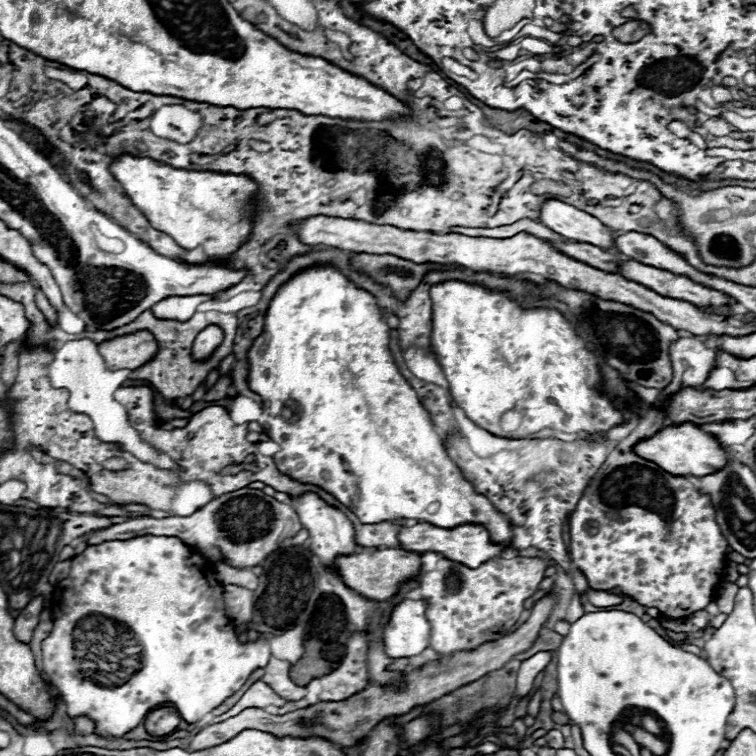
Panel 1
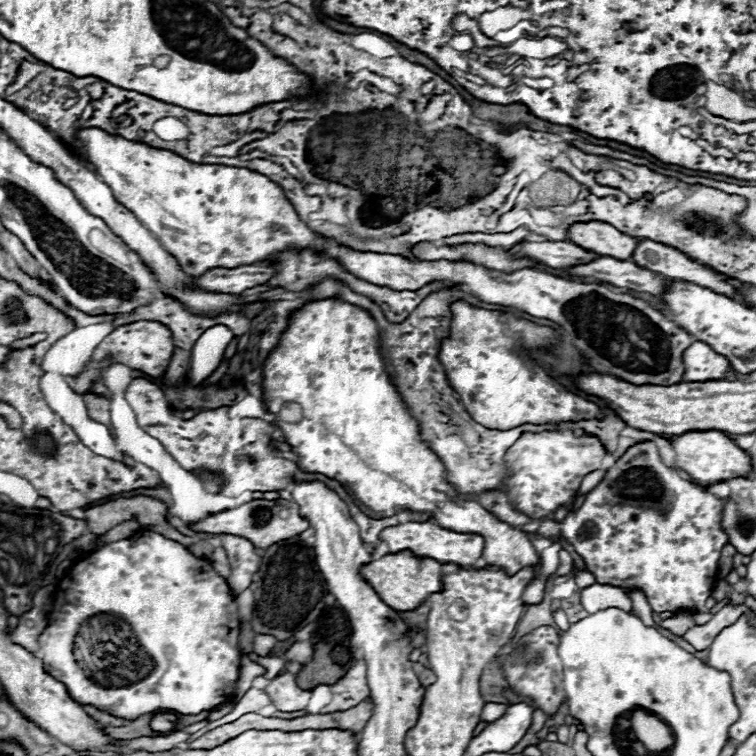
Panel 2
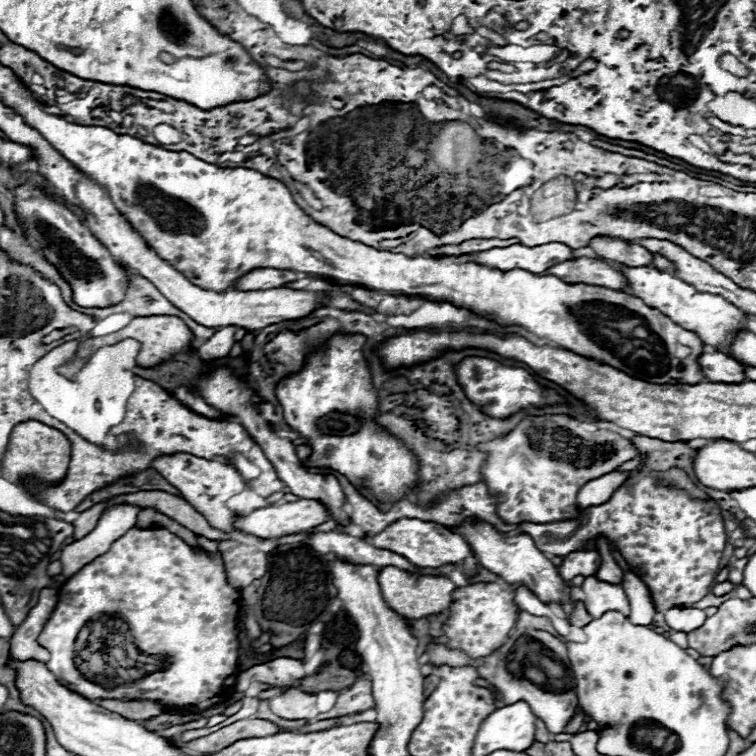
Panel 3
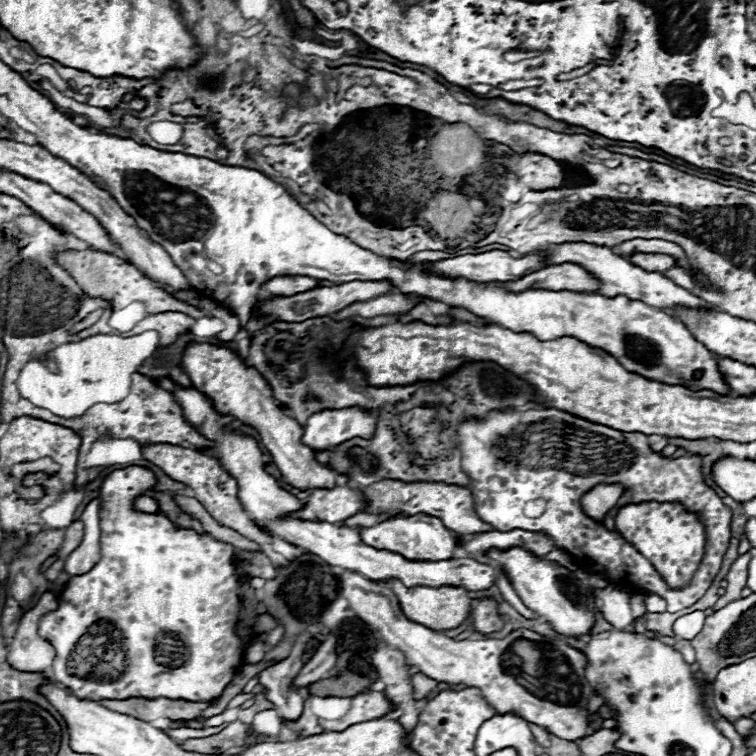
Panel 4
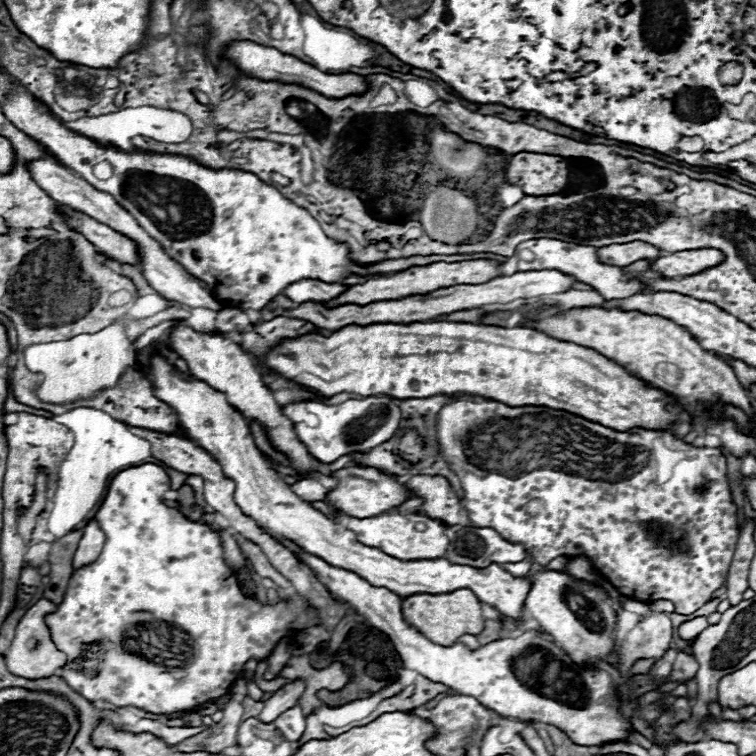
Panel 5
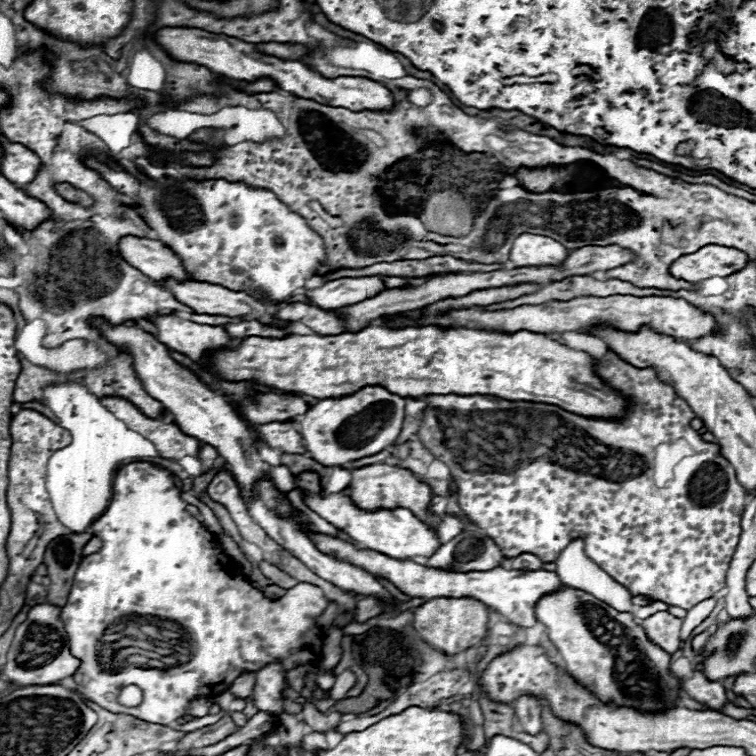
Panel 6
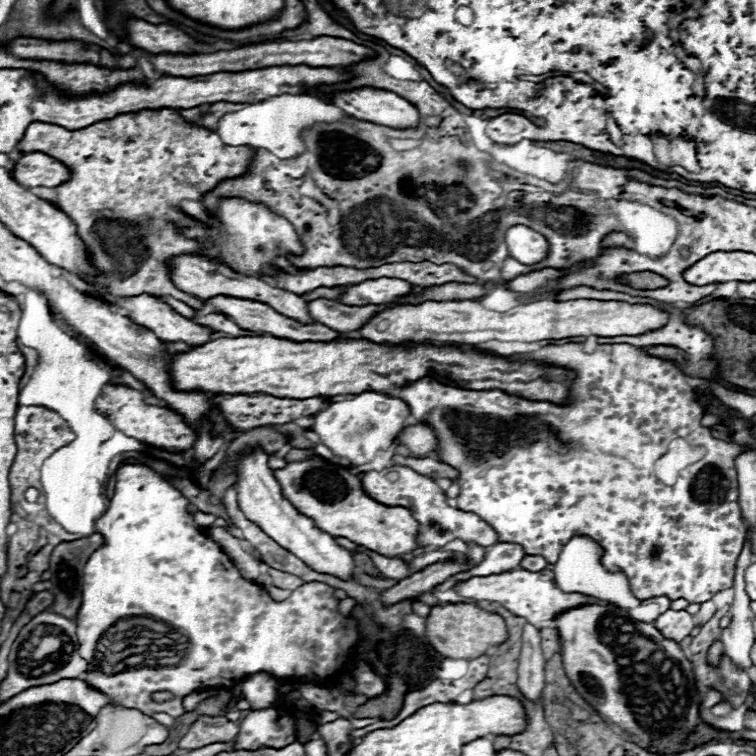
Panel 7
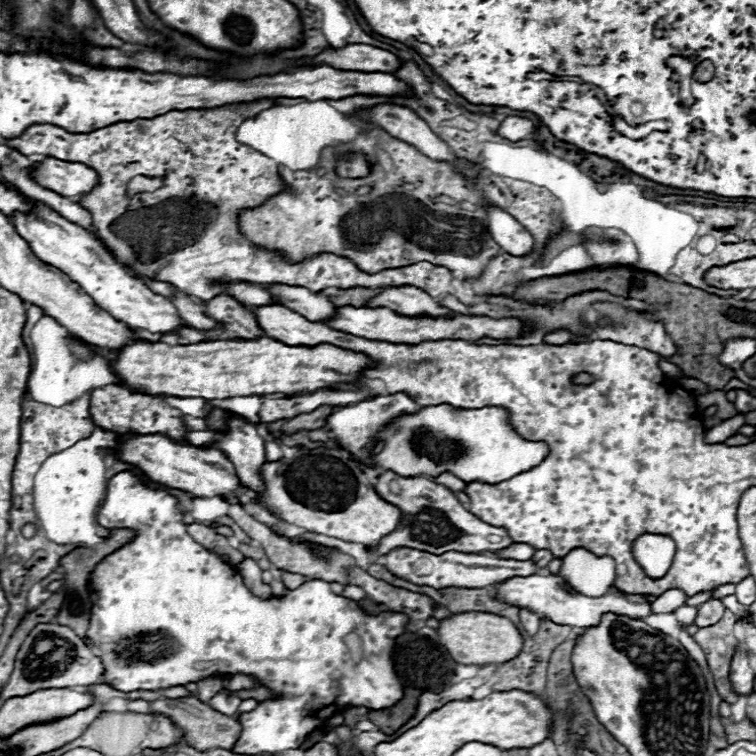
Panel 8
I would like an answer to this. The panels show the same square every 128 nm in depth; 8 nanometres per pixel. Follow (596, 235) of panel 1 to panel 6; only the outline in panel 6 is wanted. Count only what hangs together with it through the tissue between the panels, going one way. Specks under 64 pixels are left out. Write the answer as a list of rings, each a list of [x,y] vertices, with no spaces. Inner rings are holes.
[[[708,244],[694,254],[678,258],[670,266],[670,274],[674,278],[698,284],[714,276],[722,276],[722,278],[730,276],[742,270],[746,264],[748,264],[746,252],[736,250],[736,248],[718,246],[718,244]]]

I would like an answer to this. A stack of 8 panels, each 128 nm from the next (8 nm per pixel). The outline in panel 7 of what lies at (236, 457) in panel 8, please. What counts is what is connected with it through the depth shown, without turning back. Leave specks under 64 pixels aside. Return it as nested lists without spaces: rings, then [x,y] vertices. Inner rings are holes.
[[[254,448],[250,454],[242,456],[236,464],[236,486],[238,486],[238,504],[248,520],[258,524],[276,544],[294,552],[302,562],[306,562],[312,570],[322,574],[332,574],[342,580],[354,576],[352,554],[340,548],[334,538],[314,526],[314,522],[302,516],[284,496],[282,490],[268,468],[268,454],[262,448]]]

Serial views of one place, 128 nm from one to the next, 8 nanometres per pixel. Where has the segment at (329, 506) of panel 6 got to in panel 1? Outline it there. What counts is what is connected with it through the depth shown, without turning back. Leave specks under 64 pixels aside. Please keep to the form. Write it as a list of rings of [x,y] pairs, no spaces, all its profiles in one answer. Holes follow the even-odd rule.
[[[420,522],[416,526],[402,526],[398,532],[400,548],[412,550],[412,552],[438,552],[448,560],[466,564],[468,568],[478,568],[486,560],[498,556],[502,552],[502,546],[490,542],[490,534],[480,524],[462,524],[456,528],[438,528],[430,522]]]

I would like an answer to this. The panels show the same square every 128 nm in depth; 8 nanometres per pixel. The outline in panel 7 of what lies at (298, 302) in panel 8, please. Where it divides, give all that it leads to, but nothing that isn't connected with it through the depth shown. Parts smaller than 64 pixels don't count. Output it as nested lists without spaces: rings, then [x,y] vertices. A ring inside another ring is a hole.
[[[318,298],[318,300],[308,302],[308,312],[310,312],[312,320],[318,320],[318,322],[326,324],[328,328],[338,328],[338,332],[354,332],[362,324],[366,324],[366,320],[370,316],[374,316],[374,312],[380,312],[382,308],[390,308],[390,306],[394,306],[394,304],[346,306],[342,302]]]

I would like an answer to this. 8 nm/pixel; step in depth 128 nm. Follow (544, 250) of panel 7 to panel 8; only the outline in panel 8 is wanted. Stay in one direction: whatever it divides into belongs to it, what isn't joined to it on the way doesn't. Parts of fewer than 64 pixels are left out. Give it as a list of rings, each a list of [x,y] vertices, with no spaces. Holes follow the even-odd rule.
[[[486,204],[484,208],[486,208],[488,220],[490,220],[490,234],[494,236],[496,244],[504,252],[508,252],[512,256],[524,256],[524,254],[532,252],[534,240],[528,234],[528,230],[514,216],[510,216],[508,212],[504,212],[502,208],[496,208],[496,206]]]

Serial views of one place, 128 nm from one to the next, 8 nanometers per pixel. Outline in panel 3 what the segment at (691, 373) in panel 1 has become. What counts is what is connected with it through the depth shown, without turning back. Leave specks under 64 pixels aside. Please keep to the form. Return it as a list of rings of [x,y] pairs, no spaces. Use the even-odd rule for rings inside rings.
[[[704,352],[698,358],[706,380],[710,382],[724,382],[724,384],[740,384],[746,380],[744,366],[734,358],[722,352]]]

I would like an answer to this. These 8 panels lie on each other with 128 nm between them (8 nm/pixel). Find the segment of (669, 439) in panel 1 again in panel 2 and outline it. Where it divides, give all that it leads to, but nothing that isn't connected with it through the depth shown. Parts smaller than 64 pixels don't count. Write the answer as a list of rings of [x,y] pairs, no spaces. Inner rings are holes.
[[[718,430],[686,432],[682,436],[676,436],[672,440],[672,446],[676,450],[676,466],[690,474],[692,480],[698,480],[698,484],[718,484],[730,478],[742,478],[752,470],[752,458],[742,448],[738,448],[732,438]]]

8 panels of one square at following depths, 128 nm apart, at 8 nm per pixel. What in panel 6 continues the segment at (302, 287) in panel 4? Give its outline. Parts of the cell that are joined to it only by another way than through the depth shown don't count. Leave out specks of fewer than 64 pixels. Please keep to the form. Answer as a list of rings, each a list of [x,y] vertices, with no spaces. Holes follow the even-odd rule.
[[[362,276],[326,282],[320,288],[308,290],[306,296],[320,308],[342,308],[346,304],[358,304],[358,300],[366,300],[366,296],[376,296],[382,290],[386,290],[382,276]]]

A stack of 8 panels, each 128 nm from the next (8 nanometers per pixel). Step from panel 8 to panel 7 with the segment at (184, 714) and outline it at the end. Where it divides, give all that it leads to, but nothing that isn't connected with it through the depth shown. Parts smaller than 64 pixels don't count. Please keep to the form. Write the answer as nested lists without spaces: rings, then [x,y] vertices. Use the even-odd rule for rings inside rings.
[[[200,716],[180,740],[180,748],[194,750],[218,740],[234,740],[238,736],[238,724],[226,716]]]

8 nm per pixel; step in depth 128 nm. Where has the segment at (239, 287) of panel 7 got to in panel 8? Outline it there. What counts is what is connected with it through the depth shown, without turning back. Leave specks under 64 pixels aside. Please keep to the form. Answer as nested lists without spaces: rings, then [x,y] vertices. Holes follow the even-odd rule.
[[[238,282],[226,288],[234,298],[238,298],[242,304],[248,306],[258,306],[258,304],[270,304],[270,296],[266,290],[262,290],[258,284],[248,284],[248,282]]]

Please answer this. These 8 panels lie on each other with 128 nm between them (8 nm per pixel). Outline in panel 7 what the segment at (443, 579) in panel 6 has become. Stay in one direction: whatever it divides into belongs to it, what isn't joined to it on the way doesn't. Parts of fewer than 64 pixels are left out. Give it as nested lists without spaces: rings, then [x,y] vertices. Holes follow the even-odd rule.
[[[510,570],[502,574],[490,574],[490,576],[476,576],[456,586],[456,592],[466,600],[488,600],[498,602],[506,610],[510,610],[516,616],[526,618],[526,622],[540,626],[542,622],[556,620],[558,614],[578,608],[582,604],[596,604],[600,600],[584,594],[568,594],[562,592],[554,580],[552,570],[540,570],[540,572],[528,572],[528,570]]]

